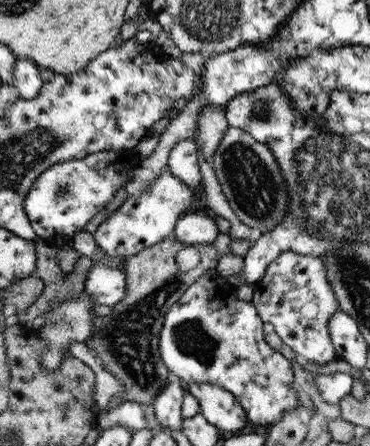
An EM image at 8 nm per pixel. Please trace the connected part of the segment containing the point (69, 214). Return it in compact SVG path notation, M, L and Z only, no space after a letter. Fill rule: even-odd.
M116 149L95 152L84 159L62 161L50 166L33 181L23 203L37 239L52 246L67 243L107 206L121 186L126 186L124 178L140 162L142 159L134 149Z

